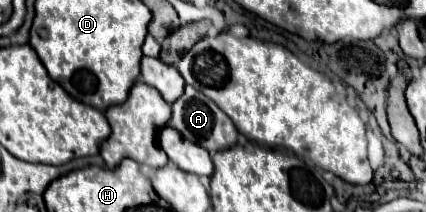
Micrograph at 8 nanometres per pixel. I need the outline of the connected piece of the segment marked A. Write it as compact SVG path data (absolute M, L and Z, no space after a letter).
M186 85L184 95L176 103L172 103L170 125L174 129L178 129L182 133L182 137L186 137L188 141L204 147L210 155L224 151L224 149L230 149L238 143L238 131L236 131L232 119L228 119L214 101L210 101L204 93L200 93L192 85Z

